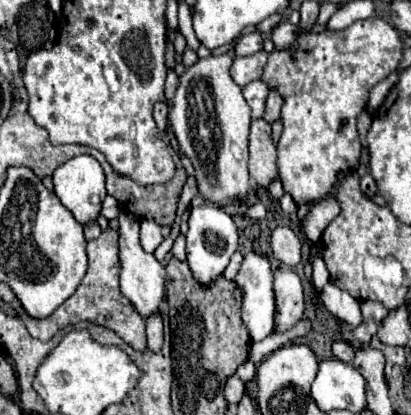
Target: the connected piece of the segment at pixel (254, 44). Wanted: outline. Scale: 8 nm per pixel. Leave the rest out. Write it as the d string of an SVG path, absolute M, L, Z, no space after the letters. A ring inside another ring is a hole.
M258 32L246 34L246 36L242 36L238 40L238 44L236 44L234 50L236 50L238 56L252 56L252 54L256 54L256 52L262 50L262 36Z

